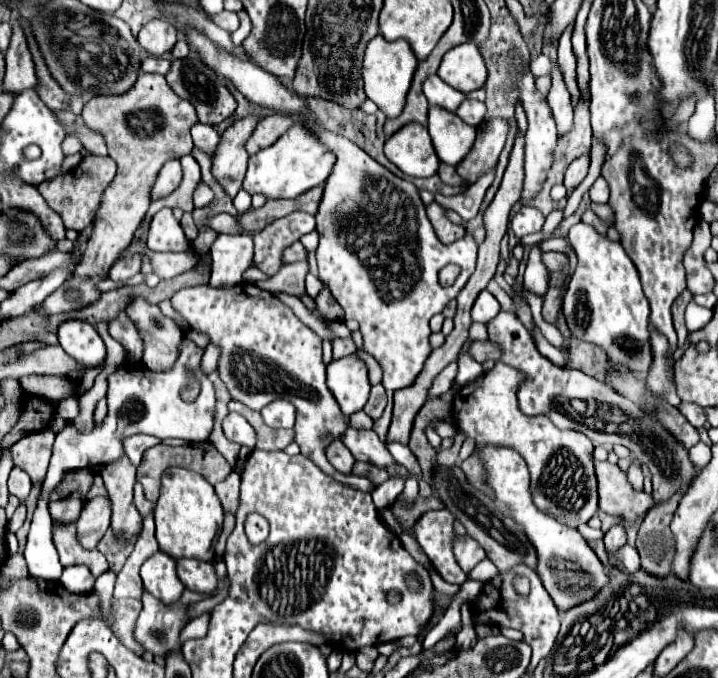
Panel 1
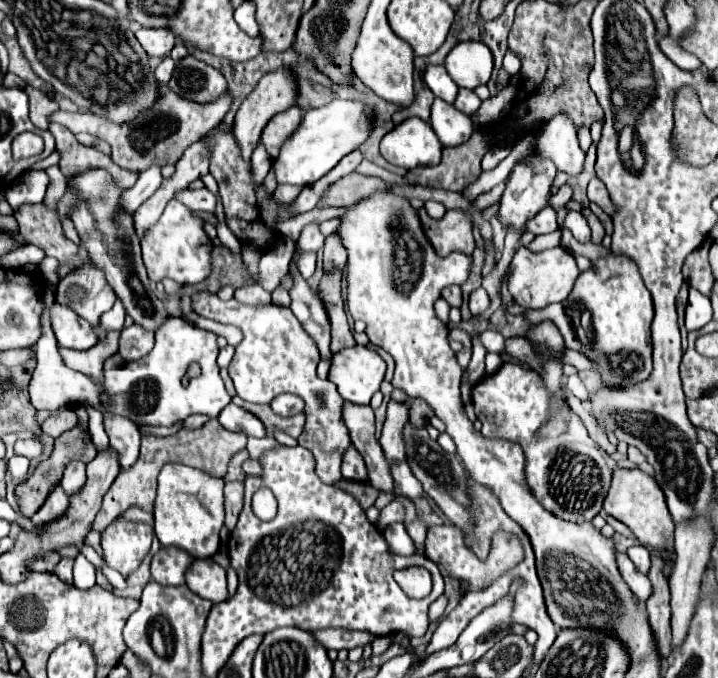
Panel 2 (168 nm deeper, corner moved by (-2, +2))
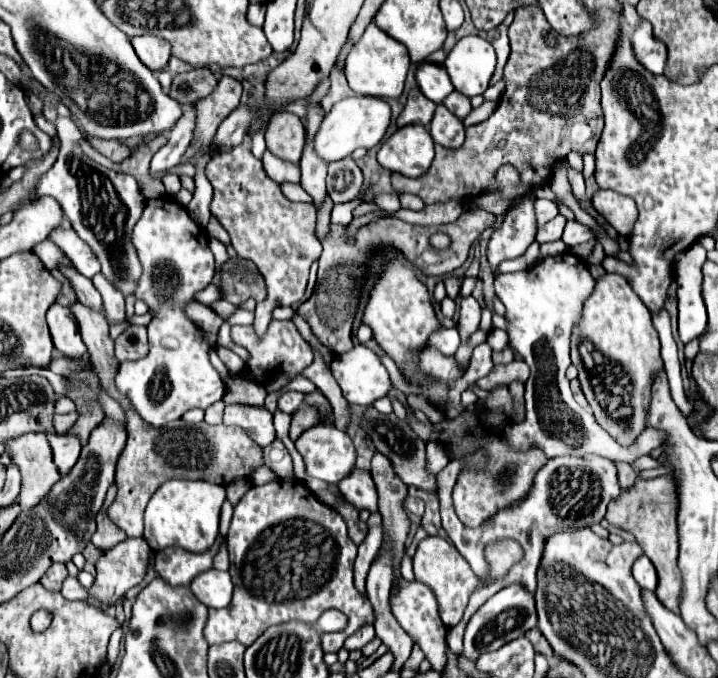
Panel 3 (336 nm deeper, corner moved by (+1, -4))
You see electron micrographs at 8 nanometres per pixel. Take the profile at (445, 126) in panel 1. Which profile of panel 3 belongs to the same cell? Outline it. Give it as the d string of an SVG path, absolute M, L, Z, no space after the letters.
M443 104L437 106L435 116L429 124L431 138L445 148L459 148L465 140L465 126L459 118L455 118Z

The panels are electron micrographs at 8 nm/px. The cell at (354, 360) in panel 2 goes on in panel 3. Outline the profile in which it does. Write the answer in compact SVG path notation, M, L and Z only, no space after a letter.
M357 344L345 354L337 354L331 370L349 404L371 406L377 398L387 396L391 388L385 366L377 354L363 344Z

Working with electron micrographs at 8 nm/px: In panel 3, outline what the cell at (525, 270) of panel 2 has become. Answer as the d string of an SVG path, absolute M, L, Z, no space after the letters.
M567 254L567 256L555 256L555 258L543 258L537 266L521 272L511 272L511 274L499 274L495 276L495 292L499 300L507 308L507 322L509 322L509 344L523 356L523 360L531 368L531 376L525 382L525 422L519 426L513 426L513 430L505 430L505 440L511 450L531 450L531 448L541 448L547 458L555 456L585 456L585 454L599 454L603 458L609 458L607 454L611 448L617 448L619 444L595 422L593 414L585 412L573 398L569 380L565 378L565 370L569 368L569 336L573 324L579 320L581 306L585 298L593 292L595 280L587 272L585 262L581 262L577 256Z

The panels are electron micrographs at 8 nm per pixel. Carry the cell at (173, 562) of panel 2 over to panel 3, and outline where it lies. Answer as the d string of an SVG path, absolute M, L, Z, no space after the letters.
M219 535L209 550L203 554L191 554L183 548L165 548L155 554L155 572L159 578L167 580L171 586L189 586L191 580L213 566L213 558L218 553L224 539Z

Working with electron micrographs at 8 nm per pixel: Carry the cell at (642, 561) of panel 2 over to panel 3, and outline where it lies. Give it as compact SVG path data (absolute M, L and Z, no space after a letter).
M639 556L635 560L633 578L637 580L637 584L641 588L647 588L647 590L655 590L657 588L657 572L655 572L651 560L647 560L647 556Z

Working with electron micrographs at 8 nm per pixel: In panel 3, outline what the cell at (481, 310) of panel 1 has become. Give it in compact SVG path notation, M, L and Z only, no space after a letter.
M467 296L461 300L461 310L459 310L459 334L461 334L461 346L457 350L455 356L463 356L463 354L471 354L471 348L467 346L467 338L479 328L481 322L481 306L473 296Z

